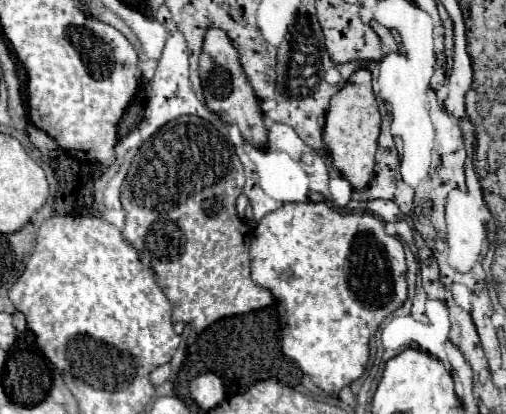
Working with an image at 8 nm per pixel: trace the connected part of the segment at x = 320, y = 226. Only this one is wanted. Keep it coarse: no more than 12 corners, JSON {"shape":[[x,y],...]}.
{"shape":[[285,203],[251,241],[281,349],[323,391],[359,379],[407,299],[369,213]]}

